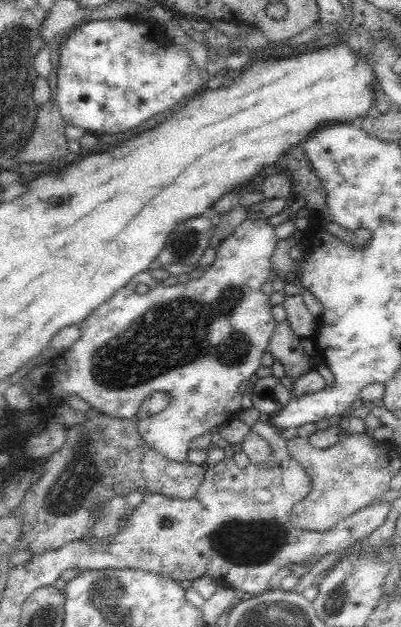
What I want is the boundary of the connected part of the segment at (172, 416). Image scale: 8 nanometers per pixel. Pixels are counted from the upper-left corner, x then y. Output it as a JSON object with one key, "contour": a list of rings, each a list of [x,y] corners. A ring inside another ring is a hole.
{"contour":[[[245,218],[215,248],[214,260],[209,264],[209,268],[203,272],[202,276],[197,279],[186,279],[182,277],[179,283],[171,285],[165,281],[159,281],[151,277],[148,271],[139,272],[139,274],[133,276],[123,288],[120,288],[115,294],[112,294],[111,298],[108,298],[103,304],[100,304],[91,315],[77,324],[79,325],[79,338],[69,348],[60,351],[49,363],[51,368],[49,376],[45,376],[44,381],[38,383],[41,390],[47,393],[48,403],[47,406],[37,406],[36,410],[33,410],[33,413],[39,417],[37,424],[46,421],[46,418],[51,416],[51,412],[53,412],[52,408],[57,408],[60,404],[67,403],[68,400],[66,398],[73,395],[82,399],[89,405],[89,408],[95,409],[101,415],[119,419],[130,419],[133,416],[137,416],[137,412],[139,412],[139,408],[147,396],[153,394],[153,392],[169,392],[169,396],[171,396],[169,405],[157,414],[141,419],[138,424],[138,431],[142,434],[145,442],[159,454],[172,461],[185,461],[188,453],[187,444],[191,440],[196,440],[199,436],[208,433],[213,426],[220,427],[236,418],[237,414],[242,410],[240,393],[243,385],[262,366],[261,358],[263,358],[263,353],[267,351],[267,344],[271,340],[271,335],[273,334],[273,330],[275,330],[276,324],[276,321],[270,314],[272,306],[269,302],[269,297],[261,293],[260,290],[263,283],[271,280],[274,276],[270,258],[273,256],[275,246],[277,246],[279,239],[277,239],[273,227],[261,218]],[[137,284],[146,284],[148,286],[147,292],[145,294],[136,294],[135,286]]]}

